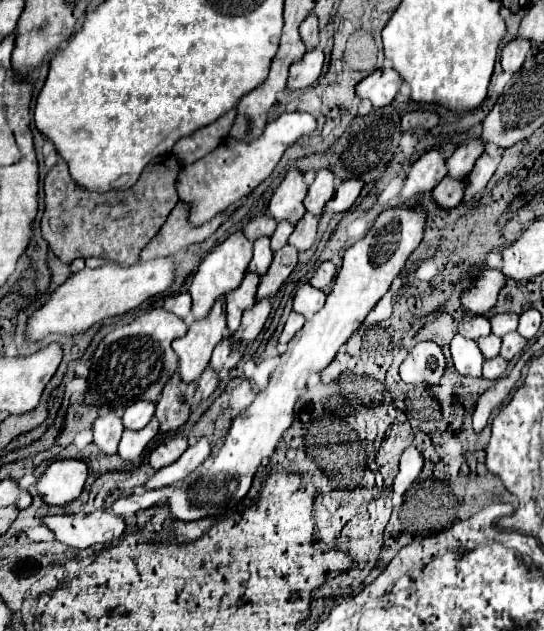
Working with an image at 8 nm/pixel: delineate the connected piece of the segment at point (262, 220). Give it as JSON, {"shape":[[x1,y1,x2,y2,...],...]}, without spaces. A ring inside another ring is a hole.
{"shape":[[257,214,255,218,251,218,247,222,247,226,243,230,249,240,255,240,259,236,271,236,275,232,275,226,277,226,277,222,269,214]]}

